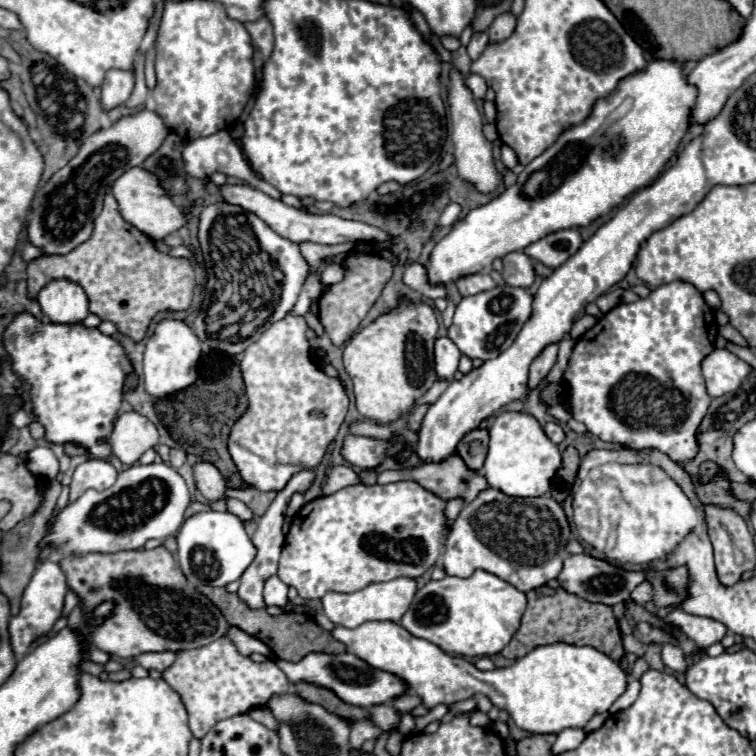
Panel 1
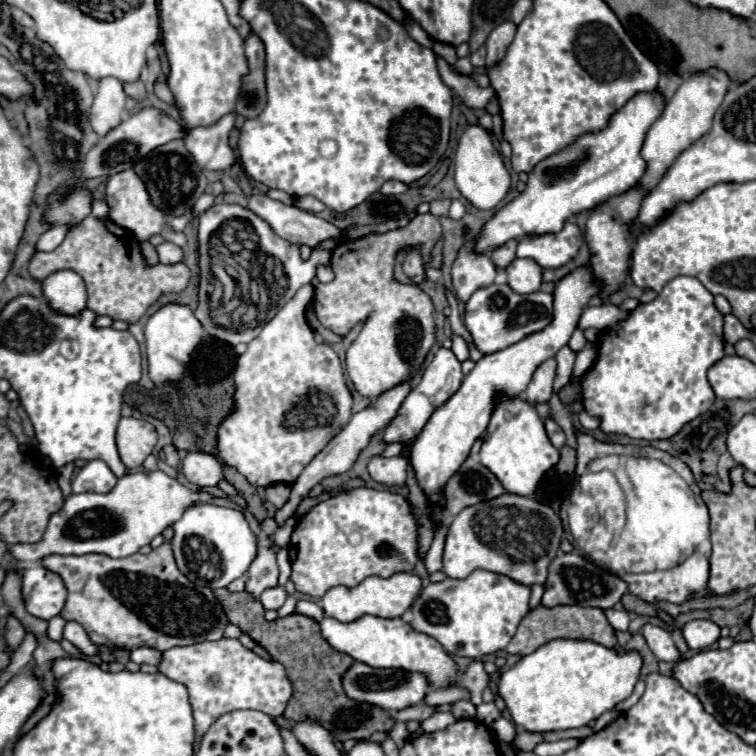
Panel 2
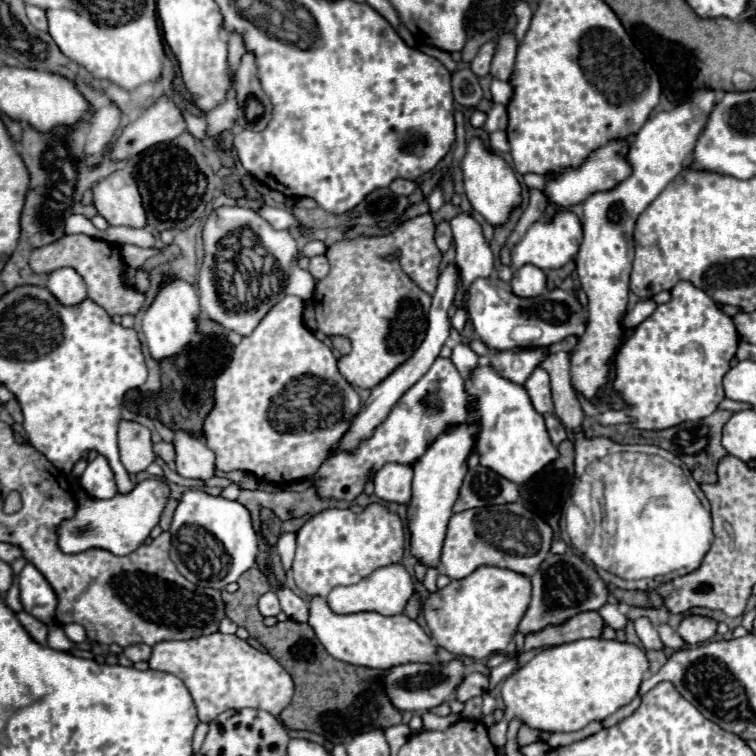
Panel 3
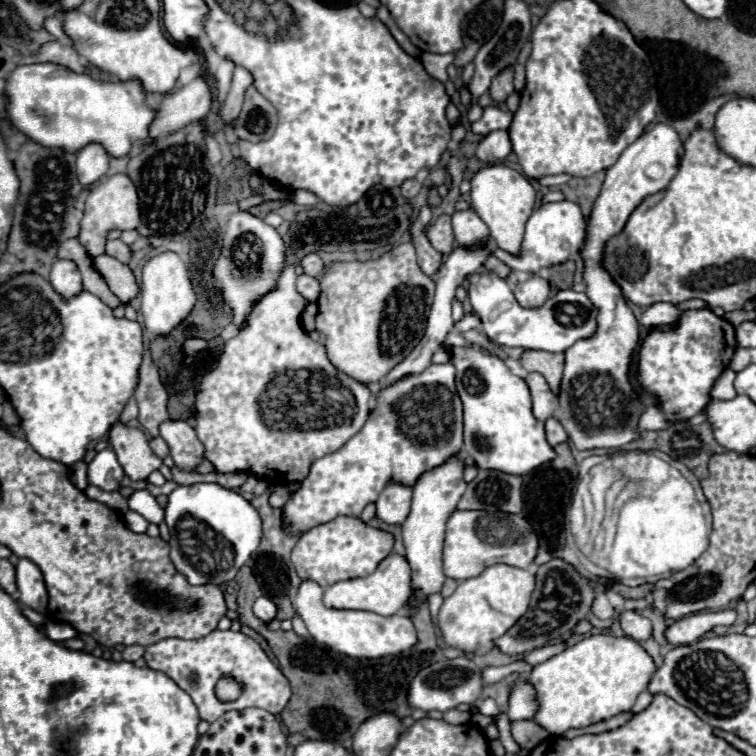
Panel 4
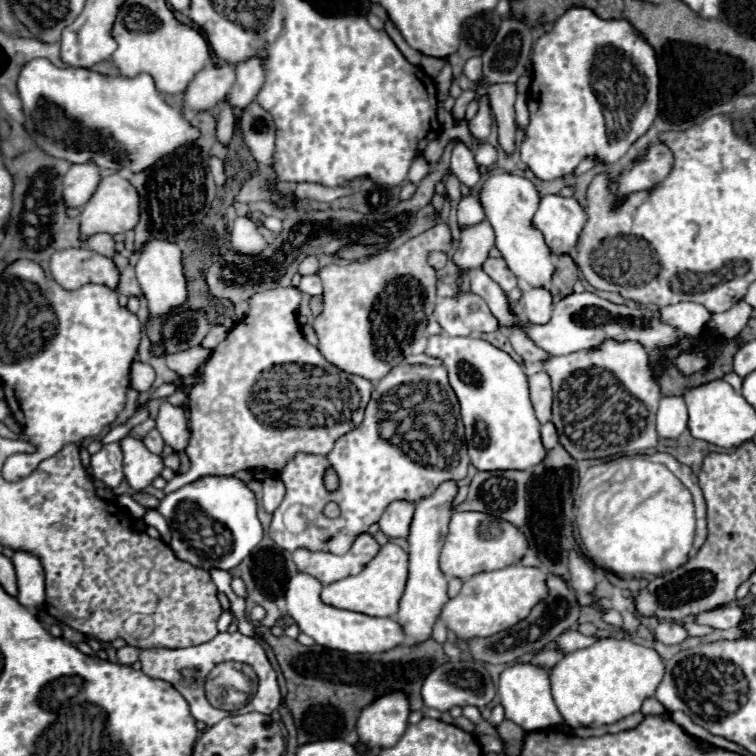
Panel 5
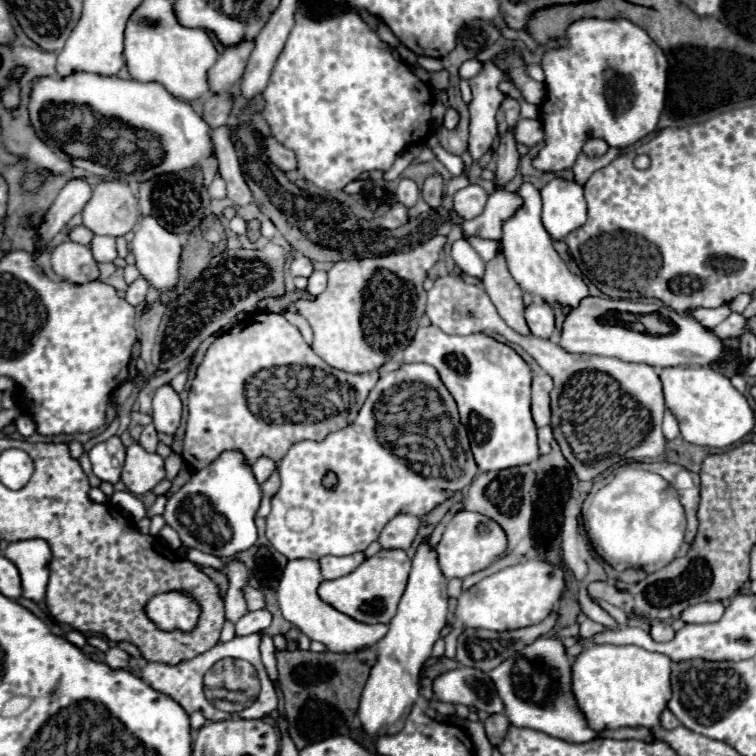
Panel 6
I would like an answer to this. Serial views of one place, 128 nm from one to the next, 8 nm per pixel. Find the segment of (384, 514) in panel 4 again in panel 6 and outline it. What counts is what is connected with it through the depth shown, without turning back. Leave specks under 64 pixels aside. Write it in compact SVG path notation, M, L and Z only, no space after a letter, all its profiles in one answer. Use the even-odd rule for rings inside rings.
M396 514L380 532L378 542L382 548L400 548L408 550L410 544L414 542L416 534L420 528L420 518L418 516L408 516L408 514Z

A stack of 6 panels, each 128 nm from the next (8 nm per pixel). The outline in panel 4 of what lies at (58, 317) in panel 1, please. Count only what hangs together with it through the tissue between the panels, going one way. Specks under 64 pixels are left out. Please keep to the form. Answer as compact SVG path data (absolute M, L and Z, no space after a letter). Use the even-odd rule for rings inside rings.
M56 260L50 270L50 284L64 298L72 298L82 292L82 278L78 266L70 260Z

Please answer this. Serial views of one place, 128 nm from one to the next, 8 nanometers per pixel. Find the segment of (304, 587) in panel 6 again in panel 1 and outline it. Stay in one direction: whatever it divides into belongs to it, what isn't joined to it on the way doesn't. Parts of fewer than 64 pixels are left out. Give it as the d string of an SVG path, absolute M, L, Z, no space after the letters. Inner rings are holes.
M364 622L354 630L336 626L332 636L336 640L344 642L350 652L354 652L358 658L368 662L372 668L392 672L400 680L404 680L404 684L420 696L422 706L426 706L426 708L434 708L436 704L448 706L452 702L468 700L474 696L488 696L488 700L498 710L506 710L510 714L510 718L516 722L516 726L530 734L558 734L564 728L584 728L586 722L594 714L606 712L614 704L614 700L626 690L628 674L620 668L620 664L590 646L572 646L572 644L564 644L564 642L550 644L550 646L538 646L524 658L516 660L512 666L482 672L468 660L442 652L436 644L432 644L424 638L412 636L408 630L404 630L402 626L398 626L394 622Z

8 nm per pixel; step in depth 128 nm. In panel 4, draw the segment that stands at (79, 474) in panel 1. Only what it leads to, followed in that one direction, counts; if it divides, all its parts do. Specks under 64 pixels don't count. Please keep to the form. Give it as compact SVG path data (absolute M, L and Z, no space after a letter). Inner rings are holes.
M112 448L98 452L96 458L88 464L88 482L92 486L98 486L100 490L106 490L106 492L120 490L122 478L124 478L124 470L118 464Z

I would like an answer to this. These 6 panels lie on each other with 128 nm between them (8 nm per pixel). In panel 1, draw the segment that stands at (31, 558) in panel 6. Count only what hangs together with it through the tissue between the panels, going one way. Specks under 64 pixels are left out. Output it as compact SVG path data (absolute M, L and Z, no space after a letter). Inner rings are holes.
M46 560L42 562L28 588L24 590L24 598L22 598L22 606L20 606L20 614L10 618L10 640L12 640L12 648L16 658L24 658L24 654L30 650L32 642L36 642L38 638L46 636L48 632L52 632L52 626L56 624L56 620L62 616L62 608L64 608L64 596L66 596L68 584L66 584L66 574L60 568L58 562Z

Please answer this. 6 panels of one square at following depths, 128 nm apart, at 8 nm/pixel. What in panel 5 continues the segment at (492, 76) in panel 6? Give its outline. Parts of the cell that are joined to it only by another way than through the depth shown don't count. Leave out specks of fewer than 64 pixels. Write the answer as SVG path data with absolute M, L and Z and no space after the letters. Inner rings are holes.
M482 96L478 102L480 102L480 110L478 110L478 114L468 122L468 128L470 128L470 134L472 134L476 140L486 140L486 138L490 136L490 130L492 130L490 102L488 102L488 96Z

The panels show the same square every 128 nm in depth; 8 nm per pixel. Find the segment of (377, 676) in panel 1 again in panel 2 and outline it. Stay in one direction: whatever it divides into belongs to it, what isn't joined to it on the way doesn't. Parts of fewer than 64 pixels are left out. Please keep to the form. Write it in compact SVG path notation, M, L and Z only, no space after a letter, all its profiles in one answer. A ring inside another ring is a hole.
M354 662L344 674L342 674L342 688L354 702L368 702L372 706L378 706L388 712L396 712L402 708L408 708L412 704L422 702L428 690L428 682L418 672L406 672L406 670L378 670L360 662Z

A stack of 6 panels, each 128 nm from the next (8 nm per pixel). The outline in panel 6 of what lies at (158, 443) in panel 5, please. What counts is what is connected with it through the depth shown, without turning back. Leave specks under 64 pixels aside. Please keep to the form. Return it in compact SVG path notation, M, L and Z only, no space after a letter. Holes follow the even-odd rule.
M150 424L150 426L146 426L146 428L142 430L142 436L140 436L138 444L140 444L144 450L148 450L148 452L156 452L156 446L158 446L158 434L156 434L154 424Z

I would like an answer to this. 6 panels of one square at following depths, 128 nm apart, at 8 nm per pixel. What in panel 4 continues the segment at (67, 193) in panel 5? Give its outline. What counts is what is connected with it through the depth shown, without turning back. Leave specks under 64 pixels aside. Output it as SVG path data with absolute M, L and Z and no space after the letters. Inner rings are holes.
M86 144L78 152L78 160L76 160L80 182L86 186L96 182L100 176L106 174L108 162L110 162L110 156L108 152L104 152L102 144Z

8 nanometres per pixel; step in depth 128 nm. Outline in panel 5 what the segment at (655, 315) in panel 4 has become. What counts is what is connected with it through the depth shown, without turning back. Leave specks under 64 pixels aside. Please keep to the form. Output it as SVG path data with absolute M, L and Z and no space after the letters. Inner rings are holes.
M680 302L660 308L660 320L686 336L700 336L702 328L710 320L710 312L702 304Z

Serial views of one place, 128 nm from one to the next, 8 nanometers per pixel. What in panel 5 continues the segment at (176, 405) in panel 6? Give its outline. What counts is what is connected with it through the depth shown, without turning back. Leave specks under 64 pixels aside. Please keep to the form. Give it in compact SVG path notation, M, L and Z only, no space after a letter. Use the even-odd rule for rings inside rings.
M164 402L156 418L156 428L162 434L164 442L172 446L174 452L186 450L190 442L190 430L188 430L188 420L184 416L184 410L180 406L172 406Z

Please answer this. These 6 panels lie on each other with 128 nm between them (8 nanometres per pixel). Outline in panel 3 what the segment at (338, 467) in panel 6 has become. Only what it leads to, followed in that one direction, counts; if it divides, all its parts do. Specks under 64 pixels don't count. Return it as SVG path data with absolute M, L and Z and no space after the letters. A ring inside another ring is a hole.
M436 358L430 370L396 402L390 416L374 430L372 438L364 440L354 452L338 452L330 456L314 476L314 486L320 496L338 500L354 500L366 482L368 470L380 470L386 462L414 464L428 444L436 440L450 422L466 420L466 388L464 378L456 370L450 358Z

